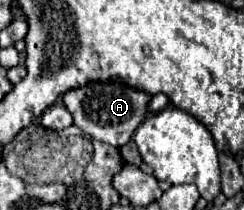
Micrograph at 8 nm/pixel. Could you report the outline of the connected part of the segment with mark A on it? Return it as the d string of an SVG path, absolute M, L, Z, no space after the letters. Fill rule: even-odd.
M92 81L84 87L70 89L68 93L62 95L62 101L66 109L72 113L74 123L90 137L114 147L122 147L132 139L132 133L148 115L150 99L152 95L134 89L122 81L104 81L104 83Z

